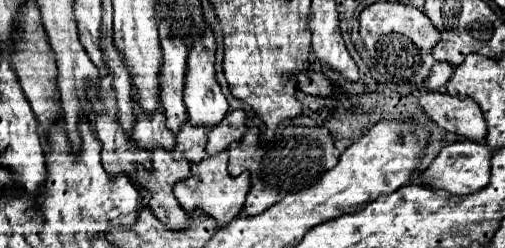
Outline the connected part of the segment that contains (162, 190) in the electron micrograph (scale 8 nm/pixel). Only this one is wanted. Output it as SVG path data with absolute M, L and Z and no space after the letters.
M163 147L151 149L151 169L137 167L137 181L151 193L151 211L169 229L187 227L187 213L175 201L173 185L189 177L189 173L191 171L185 157L177 157L175 151L167 151Z

